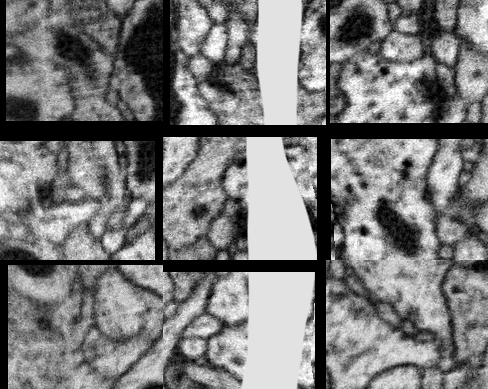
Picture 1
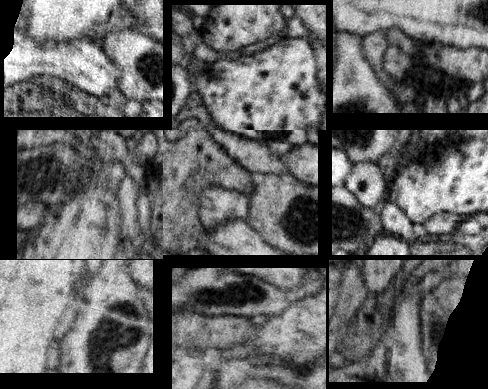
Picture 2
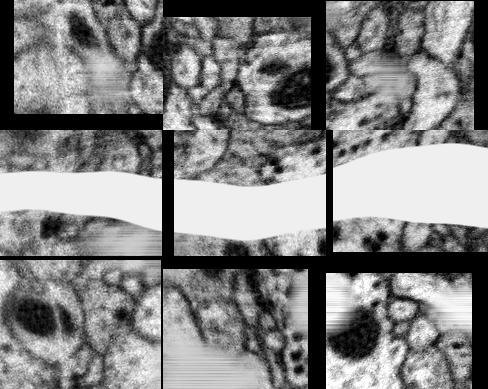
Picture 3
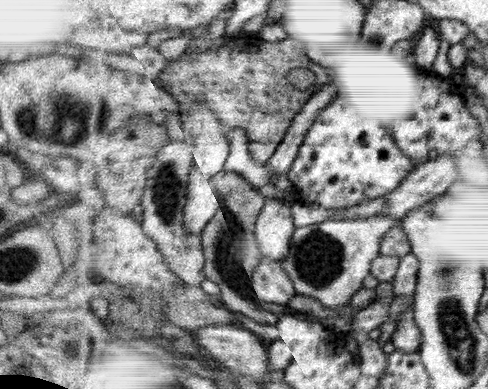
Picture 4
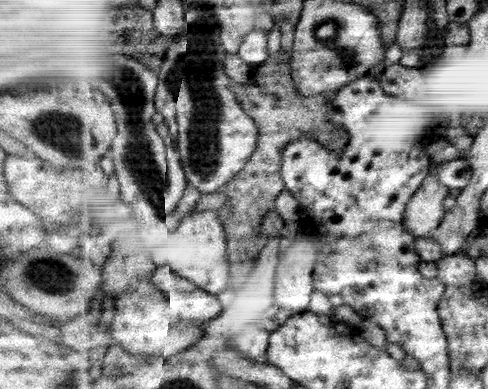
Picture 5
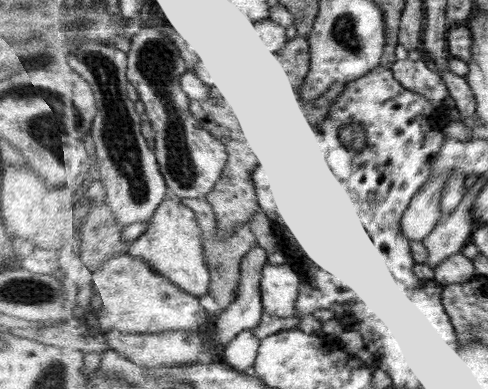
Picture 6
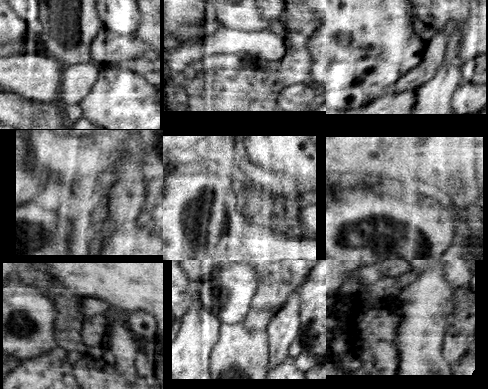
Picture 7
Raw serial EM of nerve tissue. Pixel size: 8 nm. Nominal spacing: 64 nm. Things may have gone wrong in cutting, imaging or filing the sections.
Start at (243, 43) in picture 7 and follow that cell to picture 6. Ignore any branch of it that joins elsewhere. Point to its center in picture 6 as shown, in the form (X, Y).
(268, 38)

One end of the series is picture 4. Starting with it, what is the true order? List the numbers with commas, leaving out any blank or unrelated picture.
4, 2, 7, 6, 5, 1, 3

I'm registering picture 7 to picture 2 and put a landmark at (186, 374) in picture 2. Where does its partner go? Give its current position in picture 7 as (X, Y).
(79, 160)

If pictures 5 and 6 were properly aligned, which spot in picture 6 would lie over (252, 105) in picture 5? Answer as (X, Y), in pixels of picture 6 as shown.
(216, 124)

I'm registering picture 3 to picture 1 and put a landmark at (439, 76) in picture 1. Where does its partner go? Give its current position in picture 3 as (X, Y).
(400, 103)

